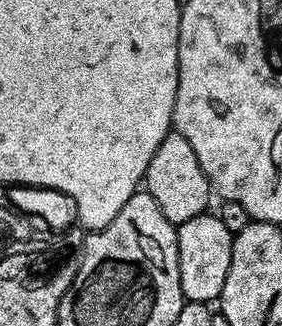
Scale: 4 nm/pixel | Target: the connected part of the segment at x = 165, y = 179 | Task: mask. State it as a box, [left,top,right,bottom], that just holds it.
[144,131,212,227]

